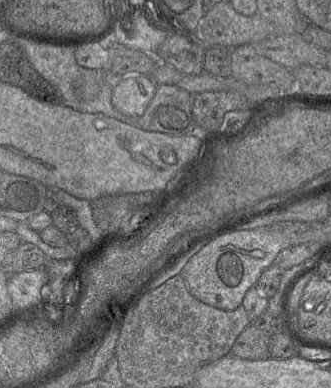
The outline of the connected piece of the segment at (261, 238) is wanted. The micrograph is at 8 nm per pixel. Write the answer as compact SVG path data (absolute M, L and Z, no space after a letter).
M280 225L251 230L235 230L215 238L192 256L181 271L191 295L199 301L225 311L242 305L248 290L257 284L262 272L274 264L278 254L290 247L279 231Z

